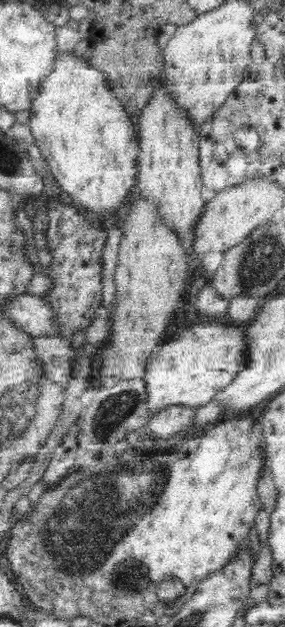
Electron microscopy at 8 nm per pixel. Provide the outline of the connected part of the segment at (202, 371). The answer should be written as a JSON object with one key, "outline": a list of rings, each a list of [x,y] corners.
{"outline":[[[194,326],[184,332],[178,340],[164,344],[156,354],[152,354],[150,368],[144,376],[146,380],[148,416],[150,420],[174,404],[198,408],[213,400],[214,395],[226,388],[245,366],[244,326]]]}

